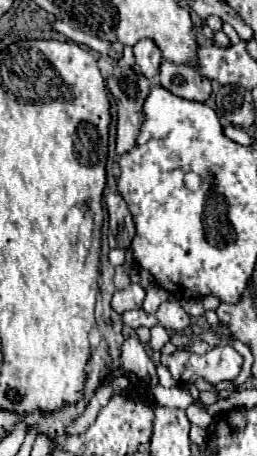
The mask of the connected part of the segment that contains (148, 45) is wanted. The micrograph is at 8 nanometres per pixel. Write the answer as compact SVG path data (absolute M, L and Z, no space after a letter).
M143 38L133 46L133 52L137 66L145 74L145 78L153 78L159 72L159 64L161 64L161 50L157 48L157 44L149 38Z

